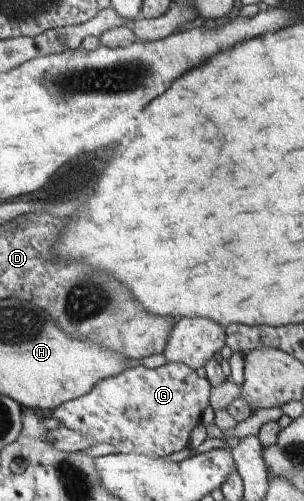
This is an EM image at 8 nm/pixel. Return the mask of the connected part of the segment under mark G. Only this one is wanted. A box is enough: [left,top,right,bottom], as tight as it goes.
[53,362,209,458]

